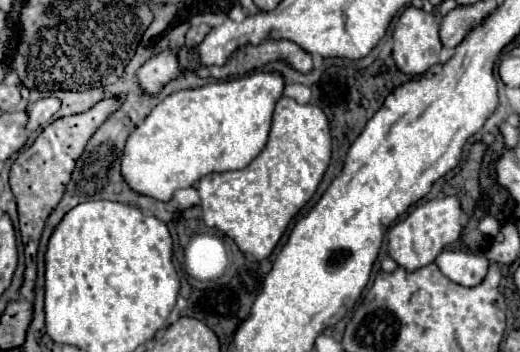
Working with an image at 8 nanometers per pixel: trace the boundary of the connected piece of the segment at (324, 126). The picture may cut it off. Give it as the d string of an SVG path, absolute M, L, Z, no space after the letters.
M281 98L275 106L269 140L267 140L267 146L263 148L263 152L243 170L213 172L199 180L197 190L201 196L205 224L211 228L219 228L229 238L233 238L243 254L251 254L255 260L265 260L273 252L277 242L281 240L281 236L287 230L287 224L293 220L293 216L315 194L315 190L329 166L329 158L331 158L331 132L329 132L327 116L321 112L321 108L311 106L311 104L301 106L293 98Z

